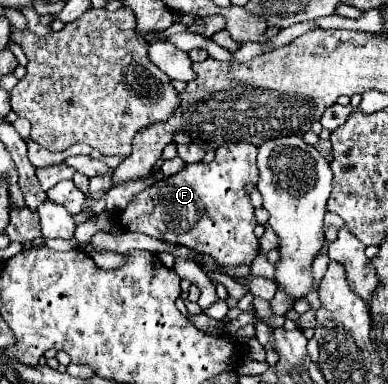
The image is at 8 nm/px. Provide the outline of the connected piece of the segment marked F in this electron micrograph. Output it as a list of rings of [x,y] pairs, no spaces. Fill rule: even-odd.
[[[230,142],[216,150],[212,162],[184,164],[180,172],[136,194],[120,214],[120,226],[208,254],[220,266],[250,264],[260,252],[260,242],[254,236],[254,206],[246,190],[248,184],[254,188],[258,184],[256,152],[254,144]]]

